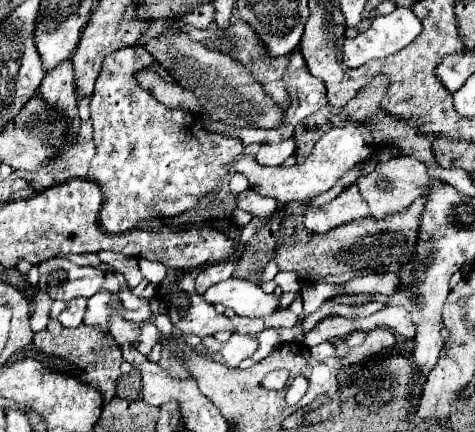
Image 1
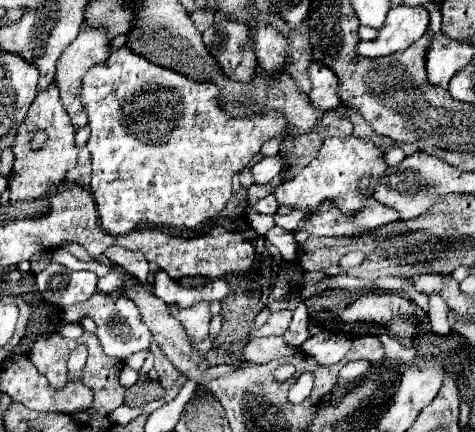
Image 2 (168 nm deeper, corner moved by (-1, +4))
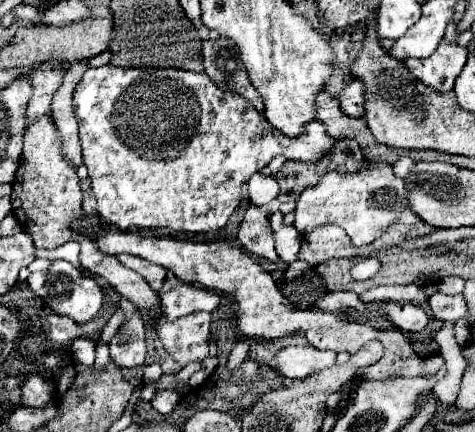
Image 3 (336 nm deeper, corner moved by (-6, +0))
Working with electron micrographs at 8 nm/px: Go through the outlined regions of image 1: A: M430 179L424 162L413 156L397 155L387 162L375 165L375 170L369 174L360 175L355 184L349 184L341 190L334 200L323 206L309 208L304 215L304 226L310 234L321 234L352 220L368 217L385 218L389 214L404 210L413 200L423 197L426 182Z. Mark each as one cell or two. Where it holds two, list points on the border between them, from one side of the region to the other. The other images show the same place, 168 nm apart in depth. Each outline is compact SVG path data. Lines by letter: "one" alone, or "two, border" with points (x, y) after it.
A: two, border (355, 184), (363, 200), (371, 216)

